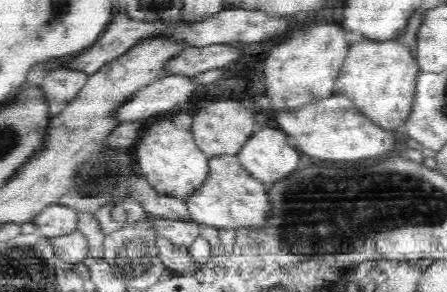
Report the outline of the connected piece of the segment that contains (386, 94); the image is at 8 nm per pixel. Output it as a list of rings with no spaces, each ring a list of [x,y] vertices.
[[[363,39],[347,50],[346,60],[342,64],[342,70],[339,72],[334,90],[338,95],[344,94],[350,97],[358,109],[366,112],[374,122],[395,131],[396,127],[404,125],[409,120],[409,116],[414,110],[418,92],[418,76],[420,76],[421,71],[418,61],[412,56],[412,50],[401,40],[372,41]]]

